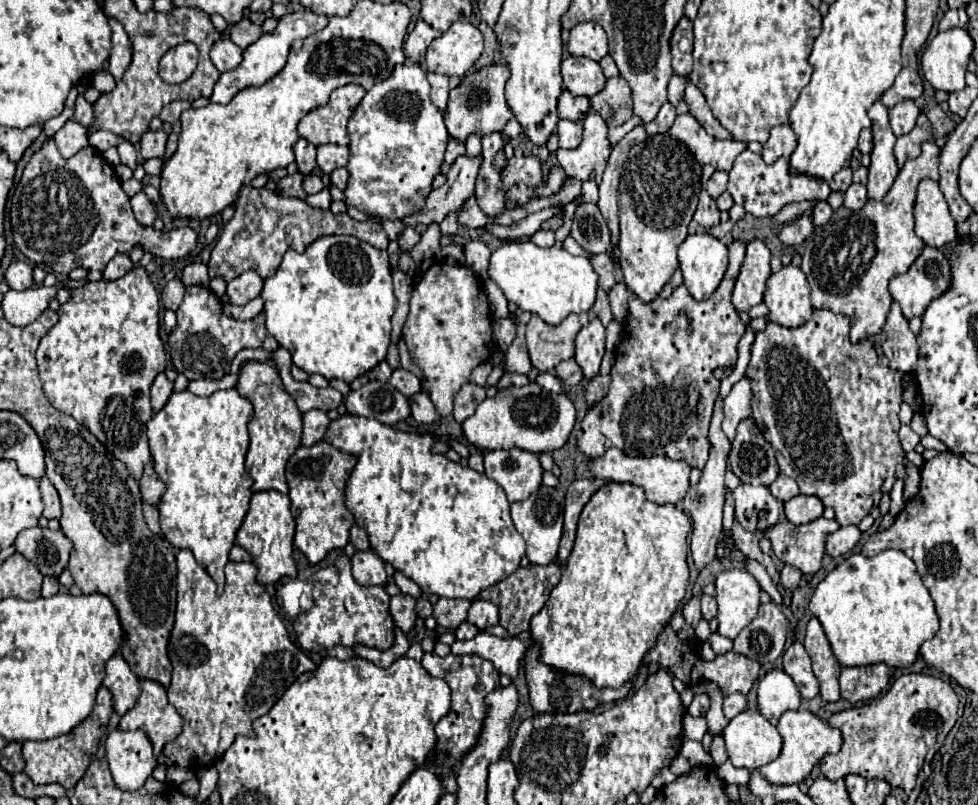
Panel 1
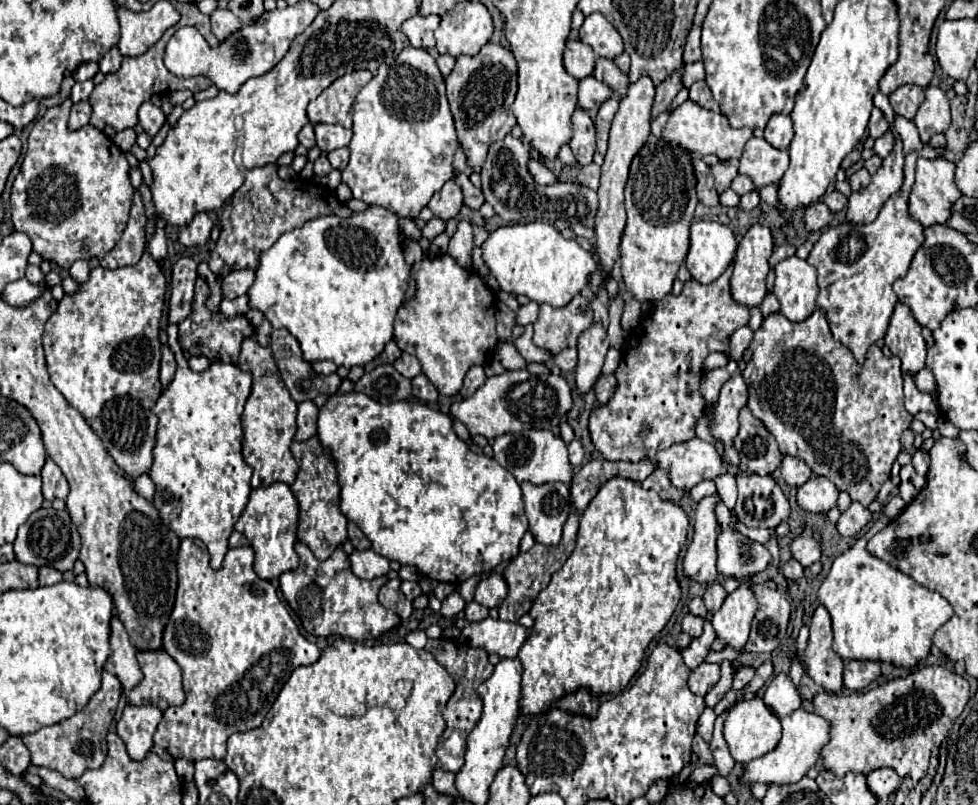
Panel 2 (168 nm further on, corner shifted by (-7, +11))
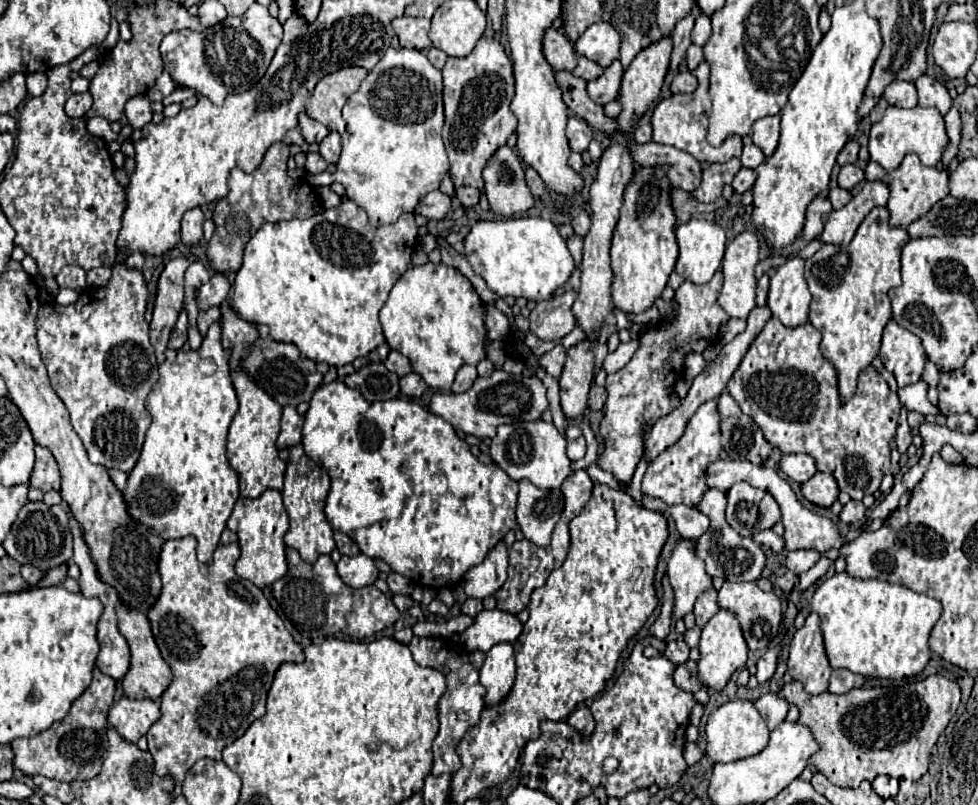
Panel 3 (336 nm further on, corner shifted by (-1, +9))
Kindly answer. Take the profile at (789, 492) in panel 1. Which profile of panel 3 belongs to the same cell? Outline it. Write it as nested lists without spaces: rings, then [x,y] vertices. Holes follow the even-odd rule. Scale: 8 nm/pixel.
[[[783,455],[781,463],[779,463],[783,475],[795,483],[805,483],[807,479],[811,479],[817,473],[815,467],[815,459],[809,455]]]

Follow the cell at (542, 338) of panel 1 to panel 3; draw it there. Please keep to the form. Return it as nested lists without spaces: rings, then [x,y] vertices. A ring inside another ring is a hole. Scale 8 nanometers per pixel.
[[[569,289],[551,301],[539,301],[529,315],[531,333],[543,341],[559,341],[569,335],[577,325],[577,319],[571,311],[575,297],[577,293]]]

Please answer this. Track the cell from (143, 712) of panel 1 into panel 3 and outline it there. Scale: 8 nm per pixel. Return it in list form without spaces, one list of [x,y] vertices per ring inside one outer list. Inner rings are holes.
[[[119,605],[119,609],[117,609],[117,617],[119,617],[119,631],[127,639],[129,649],[131,649],[131,667],[121,681],[125,697],[159,701],[163,691],[167,691],[167,687],[171,685],[171,667],[167,667],[165,659],[159,655],[157,643],[153,639],[151,627],[149,627],[149,619],[141,611],[133,611],[123,605]]]

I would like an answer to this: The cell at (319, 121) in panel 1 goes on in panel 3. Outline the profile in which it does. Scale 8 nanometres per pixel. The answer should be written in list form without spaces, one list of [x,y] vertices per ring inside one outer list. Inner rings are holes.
[[[363,67],[339,69],[331,75],[325,75],[317,83],[309,103],[305,105],[305,113],[311,119],[329,127],[331,131],[343,133],[345,131],[345,121],[341,117],[341,109],[347,101],[347,95],[355,93],[365,77],[367,77],[367,71]]]

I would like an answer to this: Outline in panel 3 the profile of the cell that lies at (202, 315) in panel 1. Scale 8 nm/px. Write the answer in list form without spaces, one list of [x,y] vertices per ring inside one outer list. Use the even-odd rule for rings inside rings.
[[[183,309],[179,313],[179,321],[171,333],[171,339],[169,339],[169,347],[171,349],[181,349],[187,341],[187,331],[189,331],[189,319],[187,319],[187,311]]]

